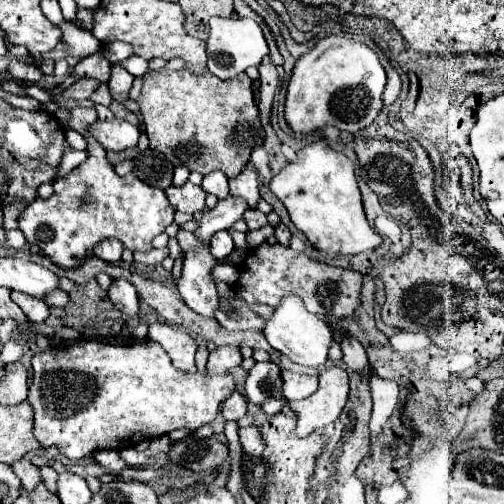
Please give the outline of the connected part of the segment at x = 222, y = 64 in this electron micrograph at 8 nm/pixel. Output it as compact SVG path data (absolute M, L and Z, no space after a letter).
M213 18L209 20L209 40L207 40L207 54L209 54L209 72L215 74L221 80L231 80L237 74L245 72L249 66L259 66L261 60L269 54L267 42L263 38L263 32L259 24L251 18Z

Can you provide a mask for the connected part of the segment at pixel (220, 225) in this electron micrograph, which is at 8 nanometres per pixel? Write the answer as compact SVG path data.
M229 196L225 200L219 200L215 208L207 210L203 214L203 218L199 220L199 228L195 232L195 236L199 236L201 240L211 240L211 236L219 230L231 228L239 218L243 218L247 202L235 196Z

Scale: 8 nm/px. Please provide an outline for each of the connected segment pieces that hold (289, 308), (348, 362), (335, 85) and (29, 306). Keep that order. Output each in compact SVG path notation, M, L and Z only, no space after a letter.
M285 296L285 300L281 300L281 304L275 308L275 314L263 328L263 334L275 350L285 354L295 364L309 366L309 368L317 368L317 366L325 364L329 346L333 342L333 334L331 334L331 328L327 326L327 322L321 320L319 316L307 312L305 306L301 304L301 300L297 300L297 296Z
M345 336L343 342L341 342L341 348L343 348L343 364L349 370L359 372L363 376L367 376L371 372L369 362L367 362L367 354L365 354L365 348L355 338Z
M327 36L297 60L287 88L285 120L295 134L307 134L327 124L345 132L359 132L381 112L385 84L385 70L367 44L343 36Z
M19 291L11 292L11 300L15 304L19 304L19 308L25 312L25 316L31 320L31 322L45 322L47 316L49 316L49 308L43 300L33 300L31 296L25 296Z

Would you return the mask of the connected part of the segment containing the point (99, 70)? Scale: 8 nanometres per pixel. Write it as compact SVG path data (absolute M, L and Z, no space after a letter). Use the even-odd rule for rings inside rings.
M100 53L89 55L82 59L72 71L72 75L99 80L107 83L110 78L111 64Z

